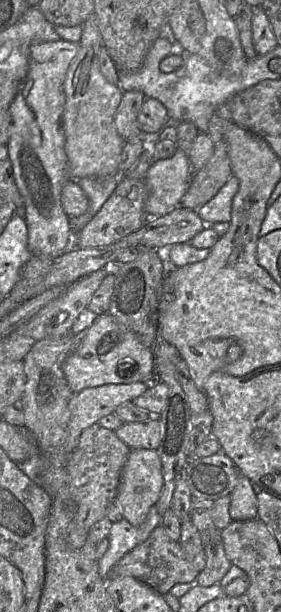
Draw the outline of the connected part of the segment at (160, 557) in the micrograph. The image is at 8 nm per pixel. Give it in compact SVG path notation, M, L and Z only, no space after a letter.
M158 525L149 537L127 552L112 568L108 580L133 577L161 595L169 594L171 588L179 583L196 582L199 572L188 562L179 541L171 539L164 528Z

